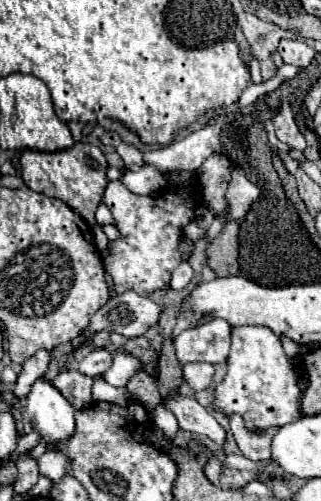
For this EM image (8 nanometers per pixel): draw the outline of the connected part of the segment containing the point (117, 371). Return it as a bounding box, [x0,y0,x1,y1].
[103,355,139,387]

